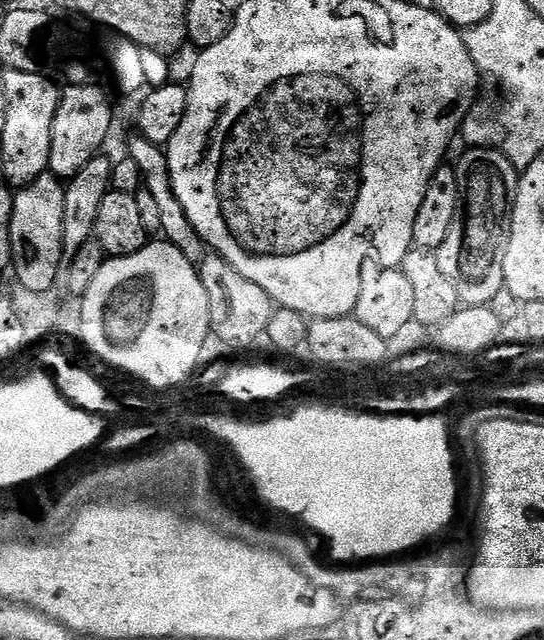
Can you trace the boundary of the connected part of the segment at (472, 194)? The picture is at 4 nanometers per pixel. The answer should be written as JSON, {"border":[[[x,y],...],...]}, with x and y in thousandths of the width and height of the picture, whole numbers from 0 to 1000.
{"border":[[[862,231],[857,236],[857,241],[836,253],[851,317],[851,353],[855,347],[846,439],[851,442],[855,478],[897,478],[928,447],[925,398],[936,380],[954,266],[943,259],[934,244],[915,233]]]}

